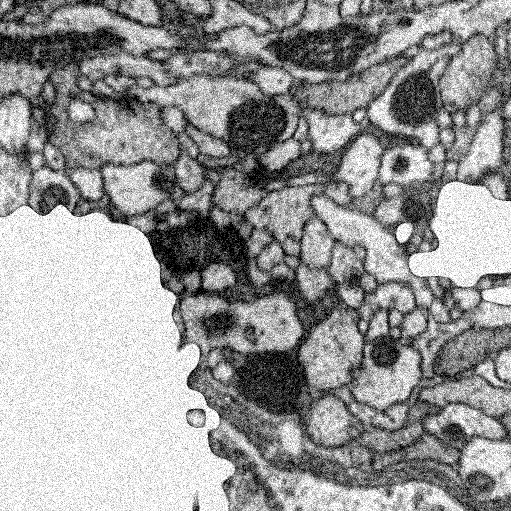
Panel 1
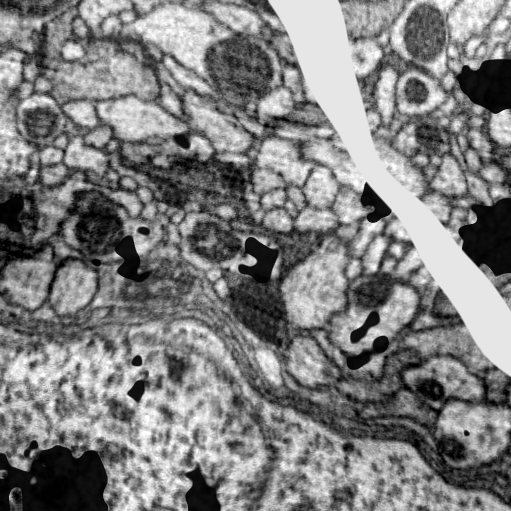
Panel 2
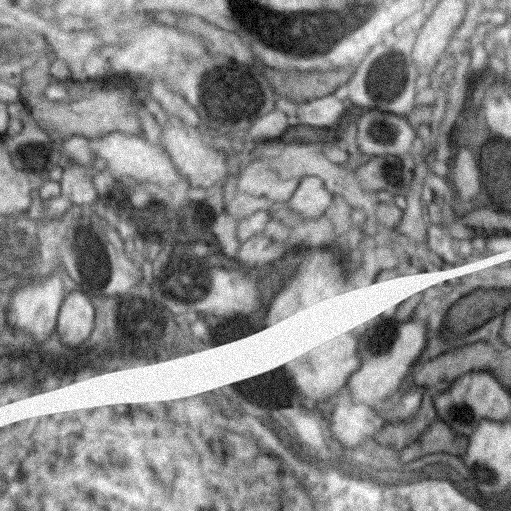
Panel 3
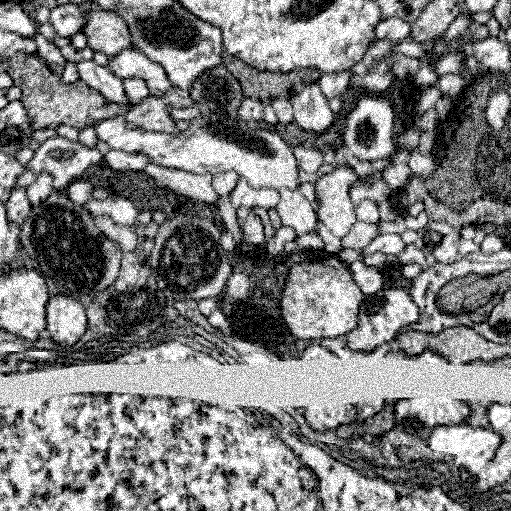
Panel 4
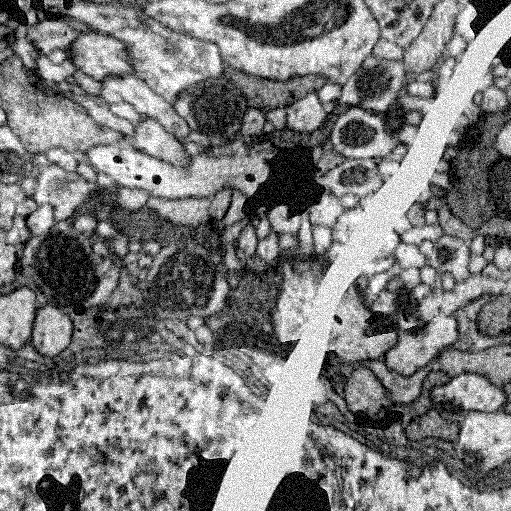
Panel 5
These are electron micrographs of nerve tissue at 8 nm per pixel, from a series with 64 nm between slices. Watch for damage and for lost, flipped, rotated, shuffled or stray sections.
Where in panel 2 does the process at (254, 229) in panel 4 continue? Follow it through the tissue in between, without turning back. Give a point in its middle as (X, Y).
(275, 199)

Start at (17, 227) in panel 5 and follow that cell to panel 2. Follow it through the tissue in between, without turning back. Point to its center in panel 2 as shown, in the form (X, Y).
(32, 178)

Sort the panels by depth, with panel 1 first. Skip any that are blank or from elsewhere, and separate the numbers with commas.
1, 2, 3, 5, 4

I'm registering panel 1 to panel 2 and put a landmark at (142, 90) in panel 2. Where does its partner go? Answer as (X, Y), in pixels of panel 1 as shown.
(155, 155)

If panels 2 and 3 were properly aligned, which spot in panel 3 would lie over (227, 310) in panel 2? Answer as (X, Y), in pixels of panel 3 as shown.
(226, 392)

